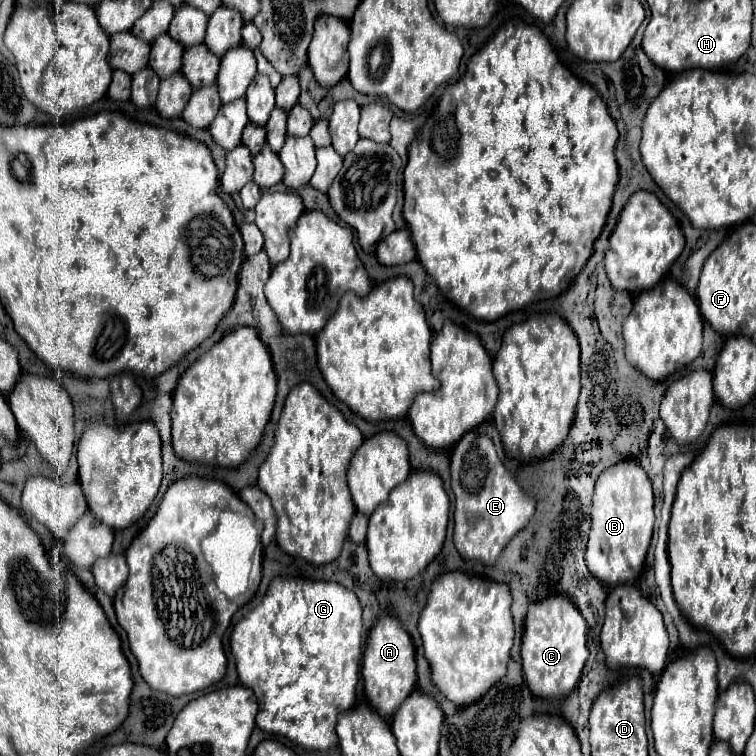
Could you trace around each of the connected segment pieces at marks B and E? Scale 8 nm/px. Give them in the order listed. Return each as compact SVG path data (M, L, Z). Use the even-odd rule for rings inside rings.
M624 460L604 470L596 482L592 498L592 528L586 548L586 564L592 576L596 576L604 586L636 582L644 568L652 530L654 494L644 468L634 460Z
M468 432L454 448L452 448L452 490L456 496L454 508L454 544L464 560L480 560L484 564L494 564L506 544L528 524L534 514L534 498L526 494L516 478L504 468L502 460L496 454L492 440L484 434Z

